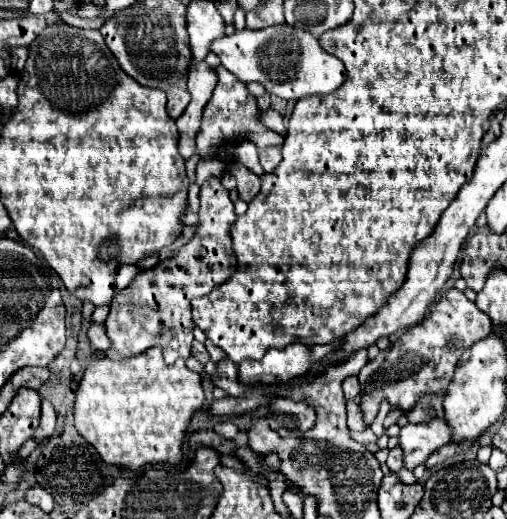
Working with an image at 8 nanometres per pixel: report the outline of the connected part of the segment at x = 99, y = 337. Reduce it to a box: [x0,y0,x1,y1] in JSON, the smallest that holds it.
[87,324,109,352]

